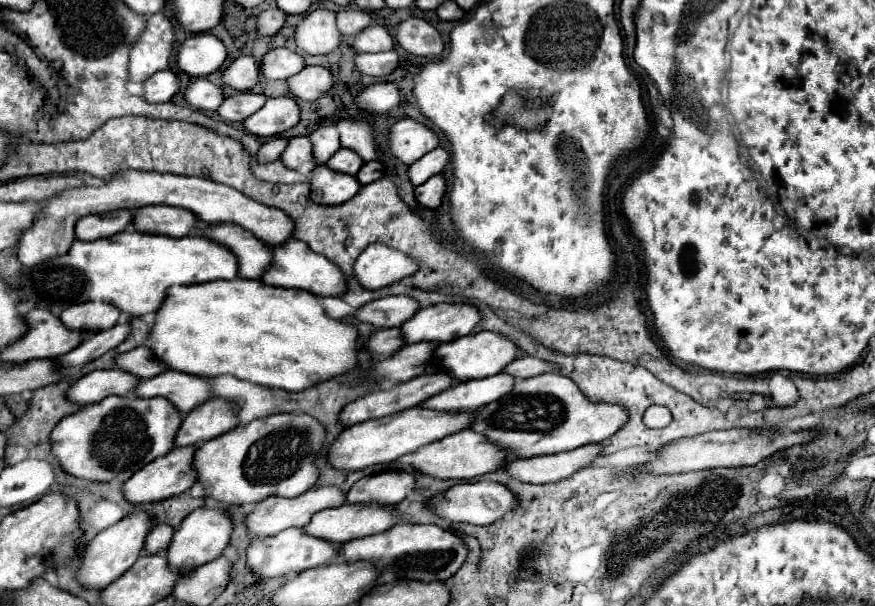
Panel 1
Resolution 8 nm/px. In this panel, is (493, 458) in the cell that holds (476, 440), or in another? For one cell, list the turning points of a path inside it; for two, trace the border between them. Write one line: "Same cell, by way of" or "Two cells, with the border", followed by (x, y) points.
Same cell, by way of (471, 445), (479, 457)

